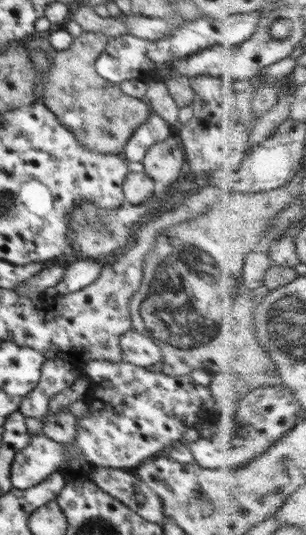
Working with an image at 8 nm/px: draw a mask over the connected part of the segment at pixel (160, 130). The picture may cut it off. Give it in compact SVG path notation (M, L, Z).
M152 112L128 139L122 155L130 162L142 162L146 151L153 145L170 137L169 122Z

